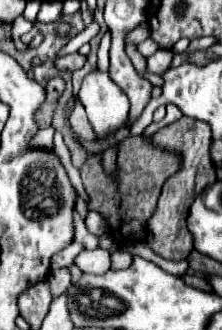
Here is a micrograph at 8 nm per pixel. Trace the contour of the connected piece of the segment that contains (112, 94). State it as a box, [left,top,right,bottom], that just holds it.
[78,69,128,139]

